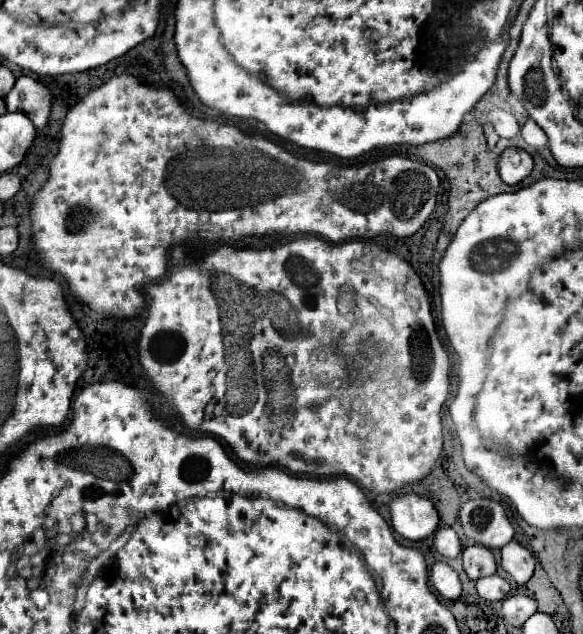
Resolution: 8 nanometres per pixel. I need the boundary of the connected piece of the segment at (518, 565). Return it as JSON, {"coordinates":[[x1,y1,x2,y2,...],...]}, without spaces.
{"coordinates":[[511,541,501,549,501,565,517,585,525,585,533,575,535,557,527,547]]}

